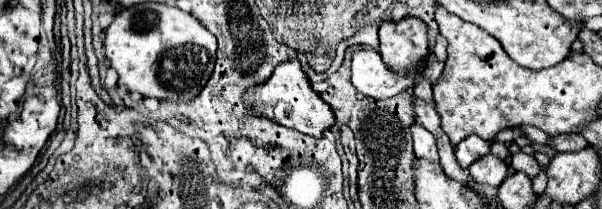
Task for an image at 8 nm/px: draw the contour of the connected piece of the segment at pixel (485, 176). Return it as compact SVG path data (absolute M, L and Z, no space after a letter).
M487 153L483 157L479 157L471 167L469 167L469 173L471 177L479 183L479 185L487 185L487 187L499 187L503 183L503 179L507 177L509 173L509 167L507 163L493 155L493 153Z

